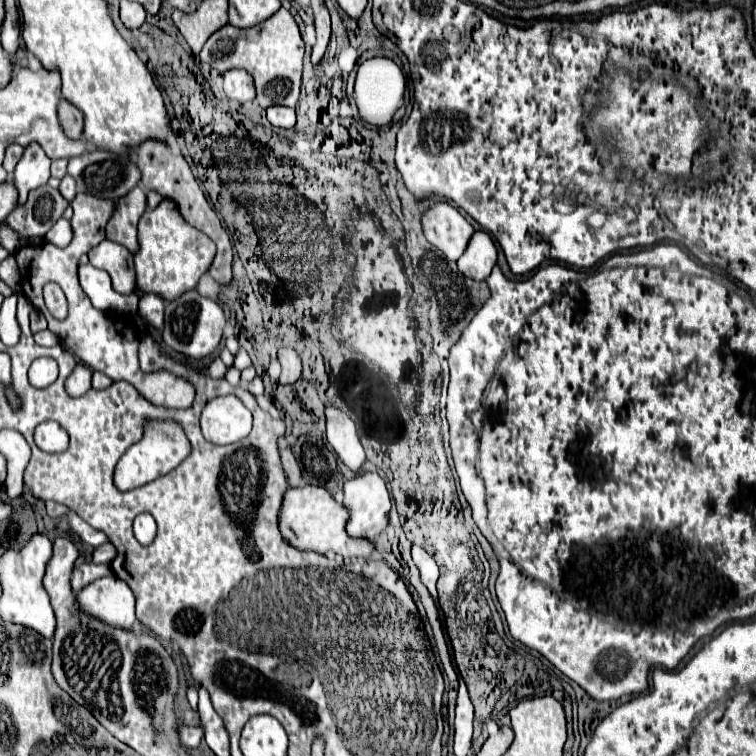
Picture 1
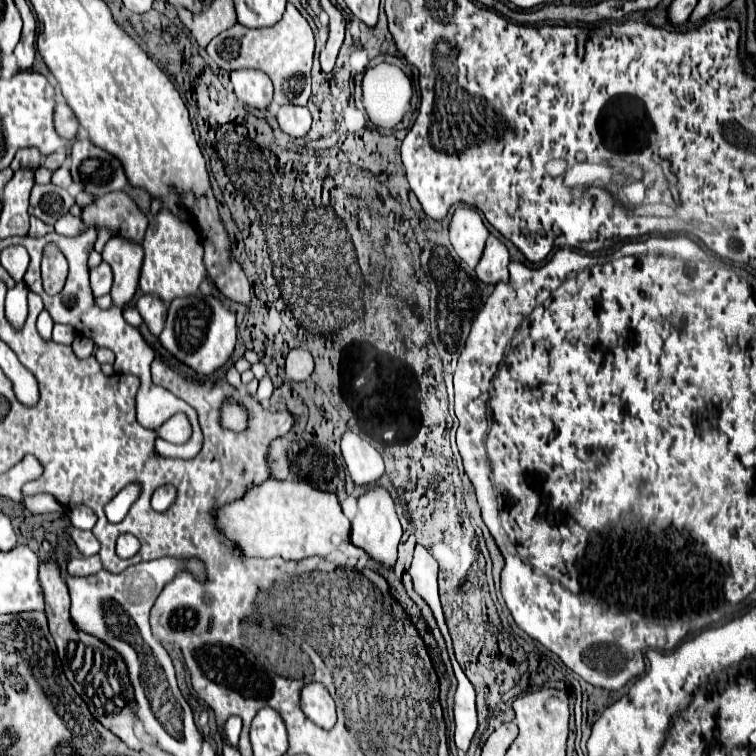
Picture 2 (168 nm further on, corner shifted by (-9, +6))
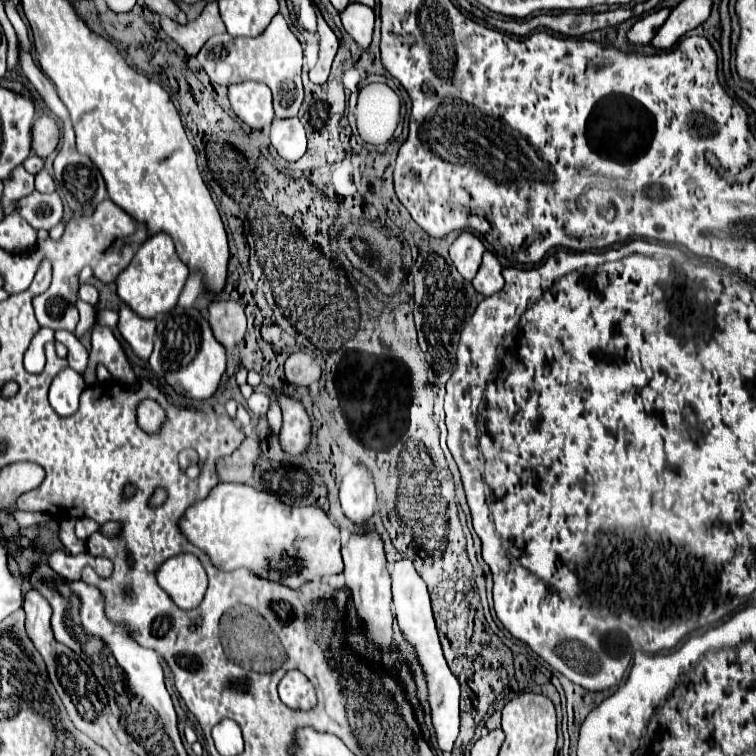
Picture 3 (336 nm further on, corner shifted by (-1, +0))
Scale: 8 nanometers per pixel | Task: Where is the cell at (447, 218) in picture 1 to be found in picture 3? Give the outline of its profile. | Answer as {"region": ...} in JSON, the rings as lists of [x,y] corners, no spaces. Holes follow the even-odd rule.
{"region":[[[462,231],[458,235],[458,239],[452,243],[450,247],[450,257],[452,257],[452,263],[456,265],[458,273],[466,279],[466,281],[472,281],[478,267],[480,267],[480,261],[482,261],[482,253],[484,253],[484,245],[478,237],[474,237],[470,231]]]}

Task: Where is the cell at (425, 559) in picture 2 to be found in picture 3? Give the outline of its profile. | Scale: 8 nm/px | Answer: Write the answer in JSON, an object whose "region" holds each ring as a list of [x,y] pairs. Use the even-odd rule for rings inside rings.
{"region":[[[400,559],[394,565],[390,565],[390,577],[392,577],[392,593],[394,593],[394,609],[396,609],[398,627],[402,631],[402,637],[406,639],[406,643],[414,649],[416,659],[422,667],[424,679],[428,679],[426,681],[428,683],[428,703],[430,703],[430,715],[432,715],[432,725],[436,731],[438,747],[442,751],[450,753],[454,747],[454,741],[458,737],[458,731],[460,731],[460,709],[458,709],[460,707],[460,683],[452,675],[450,667],[442,655],[426,583],[416,573],[414,563],[410,559]]]}

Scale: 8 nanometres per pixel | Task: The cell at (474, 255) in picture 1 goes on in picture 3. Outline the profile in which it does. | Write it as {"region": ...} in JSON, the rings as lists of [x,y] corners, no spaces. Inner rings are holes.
{"region":[[[486,251],[484,259],[482,259],[482,265],[480,265],[480,269],[478,269],[478,273],[476,273],[474,281],[472,281],[474,289],[478,293],[486,295],[486,297],[500,291],[502,285],[504,285],[504,279],[502,279],[500,271],[502,271],[502,267],[500,267],[498,259],[490,251]]]}

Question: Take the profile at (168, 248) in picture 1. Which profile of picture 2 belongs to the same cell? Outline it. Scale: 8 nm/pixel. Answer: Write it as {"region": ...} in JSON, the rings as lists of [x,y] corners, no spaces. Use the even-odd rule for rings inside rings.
{"region":[[[162,209],[150,217],[146,235],[142,239],[144,249],[144,265],[140,273],[140,289],[142,293],[158,295],[164,303],[170,303],[176,297],[186,297],[196,293],[200,283],[206,279],[204,265],[204,247],[192,223],[170,213],[170,209]]]}

